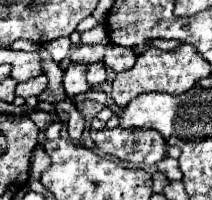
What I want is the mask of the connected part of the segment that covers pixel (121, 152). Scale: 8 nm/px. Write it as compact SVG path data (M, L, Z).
M112 128L112 130L92 130L94 144L102 154L112 154L126 162L140 162L154 166L166 156L164 138L156 130L140 128Z

